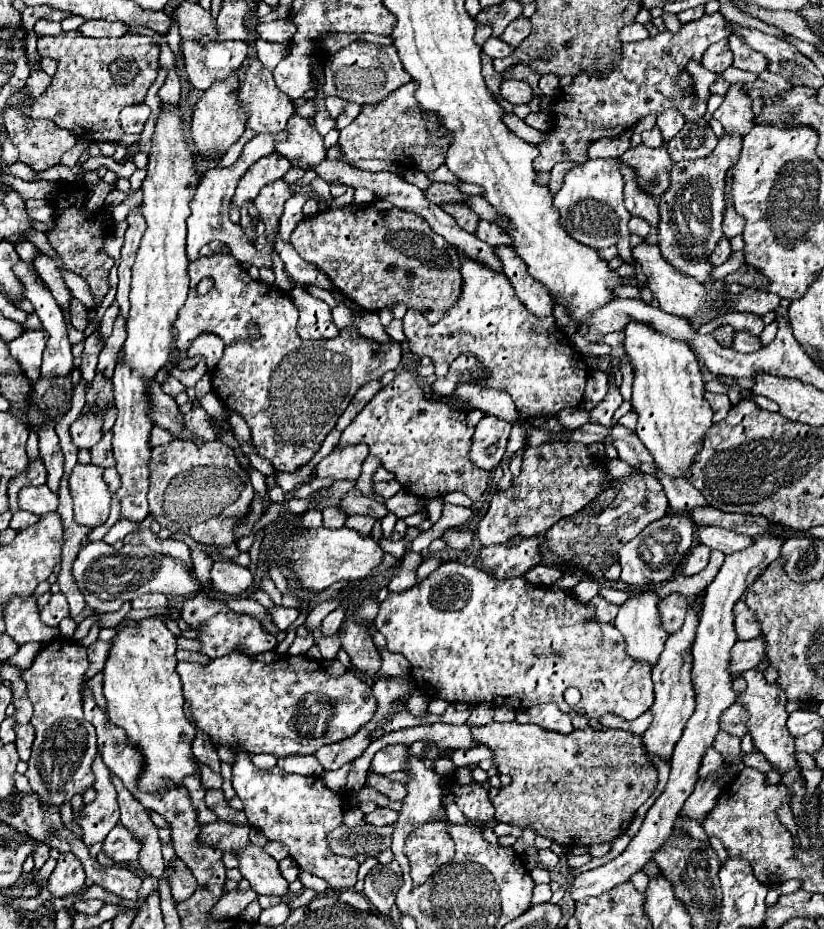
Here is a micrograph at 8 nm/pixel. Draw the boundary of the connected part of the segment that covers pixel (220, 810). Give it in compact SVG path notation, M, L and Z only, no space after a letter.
M207 790L205 804L207 804L209 810L213 810L213 812L217 814L217 818L221 818L221 820L225 820L225 822L239 824L239 826L247 826L247 824L249 824L243 812L237 812L237 810L233 810L233 808L227 804L227 800L225 800L225 796L223 796L221 790Z

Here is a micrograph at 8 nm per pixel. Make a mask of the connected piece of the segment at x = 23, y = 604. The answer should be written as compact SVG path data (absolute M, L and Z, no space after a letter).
M33 598L9 602L9 608L5 608L5 626L5 634L19 646L33 640L47 644L59 636L59 628L49 628L39 620L37 602Z

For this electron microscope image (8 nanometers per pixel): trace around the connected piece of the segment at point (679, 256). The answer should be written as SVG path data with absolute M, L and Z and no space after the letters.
M725 132L715 152L701 160L677 162L671 170L671 186L661 194L657 238L661 256L681 274L695 278L701 284L709 284L715 266L709 262L711 252L717 246L717 238L723 236L721 222L725 214L725 176L727 170L739 160L741 136Z

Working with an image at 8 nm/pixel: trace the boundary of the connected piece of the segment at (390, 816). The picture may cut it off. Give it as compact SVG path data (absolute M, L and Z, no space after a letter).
M377 808L375 812L371 812L371 814L365 816L365 822L373 824L373 826L385 826L385 824L395 824L397 818L399 818L399 812L397 810Z

